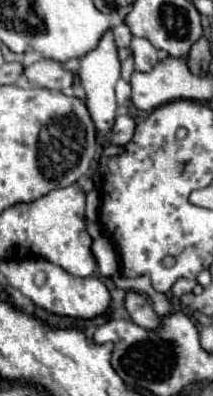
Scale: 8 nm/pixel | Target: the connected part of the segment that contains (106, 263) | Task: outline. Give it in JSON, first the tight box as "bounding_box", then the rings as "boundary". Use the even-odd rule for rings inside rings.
{"bounding_box":[93,238,119,276],"boundary":[[[109,238],[93,240],[93,254],[97,258],[97,266],[99,266],[101,276],[119,274],[119,254]]]}

